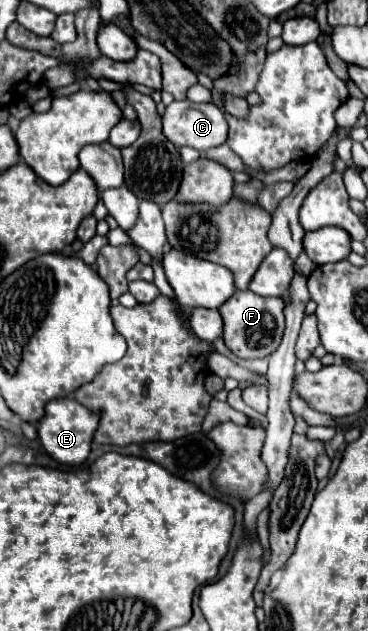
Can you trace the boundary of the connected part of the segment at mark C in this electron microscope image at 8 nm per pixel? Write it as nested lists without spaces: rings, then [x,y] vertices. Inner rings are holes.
[[[175,100],[163,114],[163,134],[179,148],[191,146],[205,152],[227,140],[227,122],[215,104]]]

